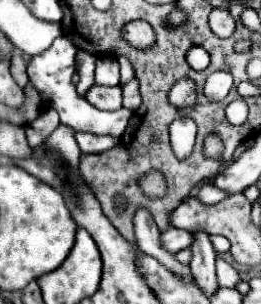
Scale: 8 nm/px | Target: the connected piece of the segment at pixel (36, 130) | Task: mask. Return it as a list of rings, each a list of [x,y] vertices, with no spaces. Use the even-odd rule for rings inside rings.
[[[48,108],[45,113],[26,127],[29,146],[31,148],[39,146],[59,125],[58,113],[54,109]]]

